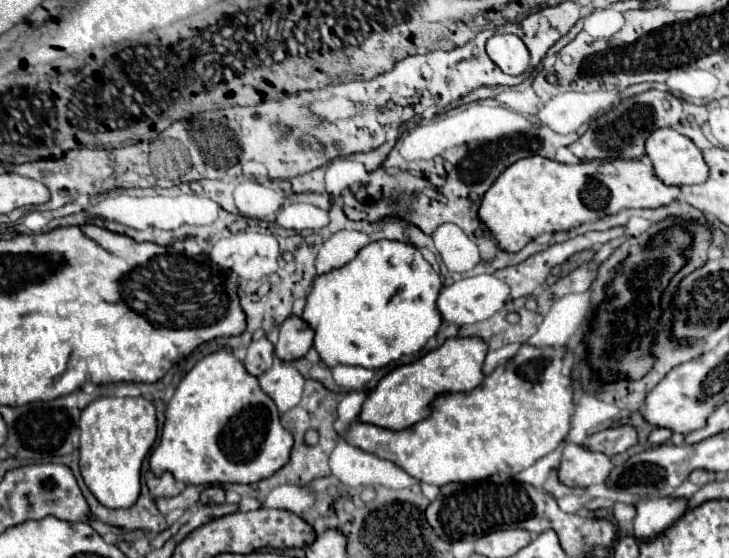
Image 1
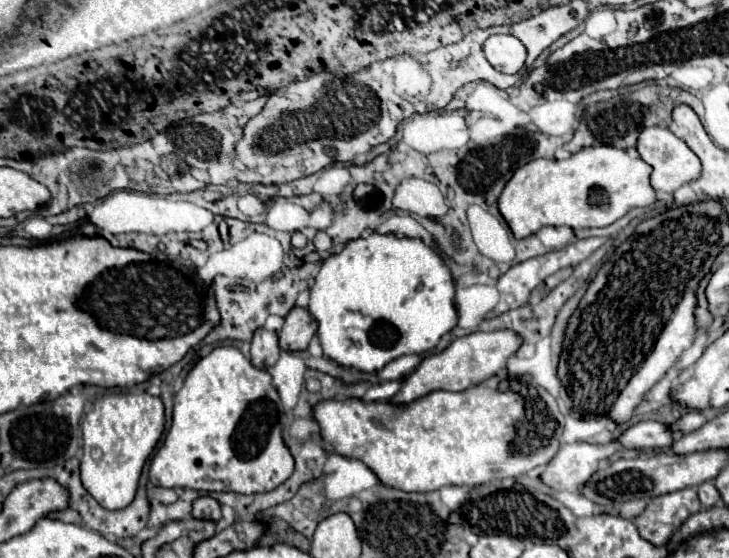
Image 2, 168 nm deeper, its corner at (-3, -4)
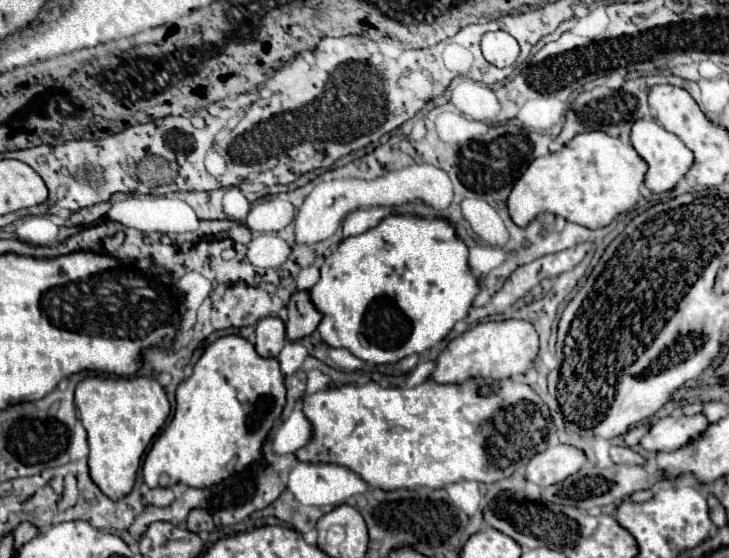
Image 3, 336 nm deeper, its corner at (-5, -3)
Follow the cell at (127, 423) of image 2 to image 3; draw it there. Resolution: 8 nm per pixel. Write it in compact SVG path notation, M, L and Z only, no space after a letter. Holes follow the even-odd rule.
M88 377L76 387L76 407L80 409L80 421L88 431L90 477L100 485L102 493L108 493L108 497L116 501L116 497L124 497L124 493L134 487L142 455L170 415L166 393L154 377Z

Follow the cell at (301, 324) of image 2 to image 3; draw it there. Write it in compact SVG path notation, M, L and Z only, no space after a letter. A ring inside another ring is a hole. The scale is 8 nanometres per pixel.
M296 291L288 303L288 323L286 323L286 337L290 341L298 341L308 337L320 325L322 315L312 305L310 295L306 291Z

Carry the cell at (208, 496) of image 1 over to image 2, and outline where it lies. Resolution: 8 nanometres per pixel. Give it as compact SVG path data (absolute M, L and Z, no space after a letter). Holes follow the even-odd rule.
M202 496L202 498L198 498L192 504L192 516L196 520L212 520L212 522L218 522L222 518L220 510L222 510L222 506L214 498L210 498L210 496Z

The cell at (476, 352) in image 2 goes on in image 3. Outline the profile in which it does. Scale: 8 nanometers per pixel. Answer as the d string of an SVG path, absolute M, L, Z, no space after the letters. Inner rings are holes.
M490 321L478 323L466 333L458 335L448 343L448 347L438 355L436 367L432 371L434 383L458 385L470 377L490 377L490 379L506 379L514 375L524 375L538 353L538 333L528 321Z

